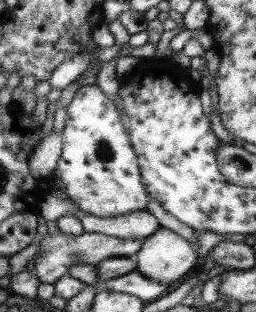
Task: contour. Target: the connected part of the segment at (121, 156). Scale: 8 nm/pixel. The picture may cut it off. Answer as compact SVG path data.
M96 84L80 86L65 108L66 118L61 131L62 149L50 179L57 177L64 184L64 192L84 213L94 217L117 217L134 211L145 210L148 195L140 183L141 175L128 136L119 122L117 108L106 98Z

